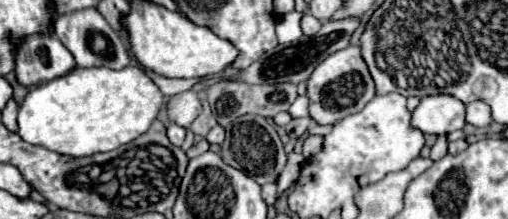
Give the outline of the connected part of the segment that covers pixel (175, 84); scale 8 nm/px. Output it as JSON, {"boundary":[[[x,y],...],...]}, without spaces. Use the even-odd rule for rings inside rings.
{"boundary":[[[147,71],[147,75],[151,75],[151,79],[157,83],[157,87],[165,93],[165,95],[177,95],[179,91],[187,91],[191,89],[195,83],[199,81],[205,81],[205,79],[169,79],[169,77],[159,77],[151,71]]]}

